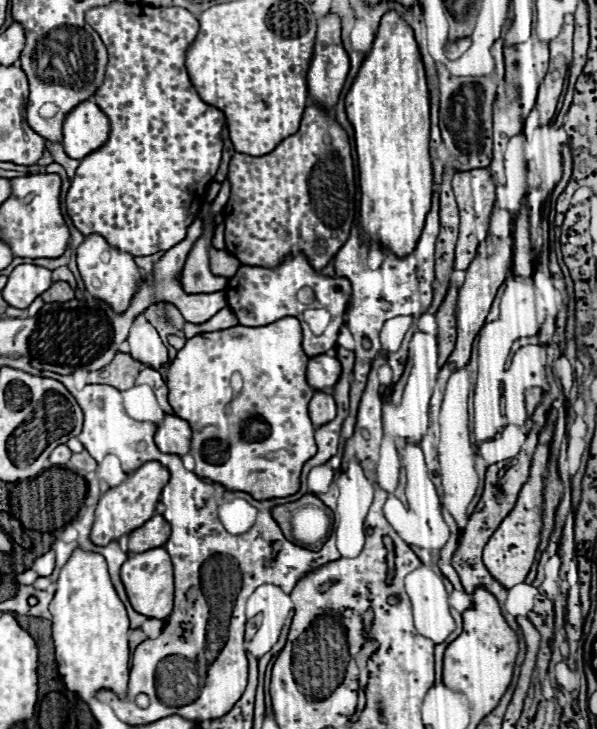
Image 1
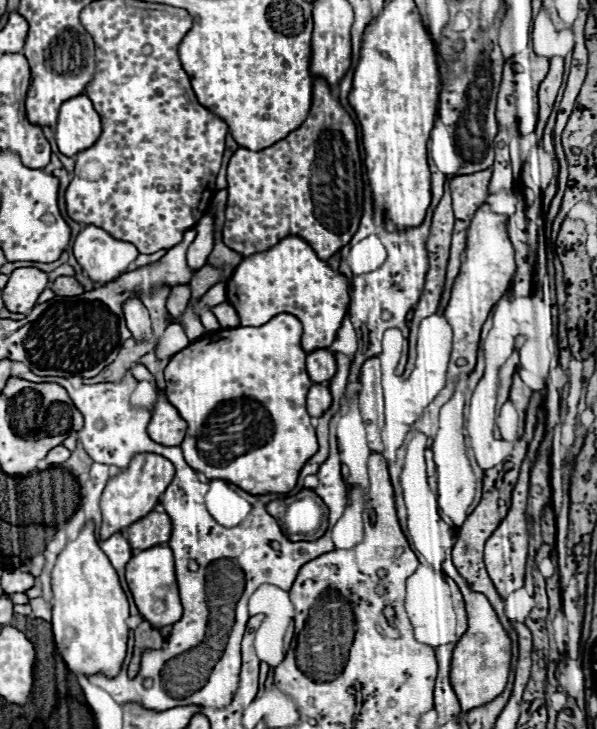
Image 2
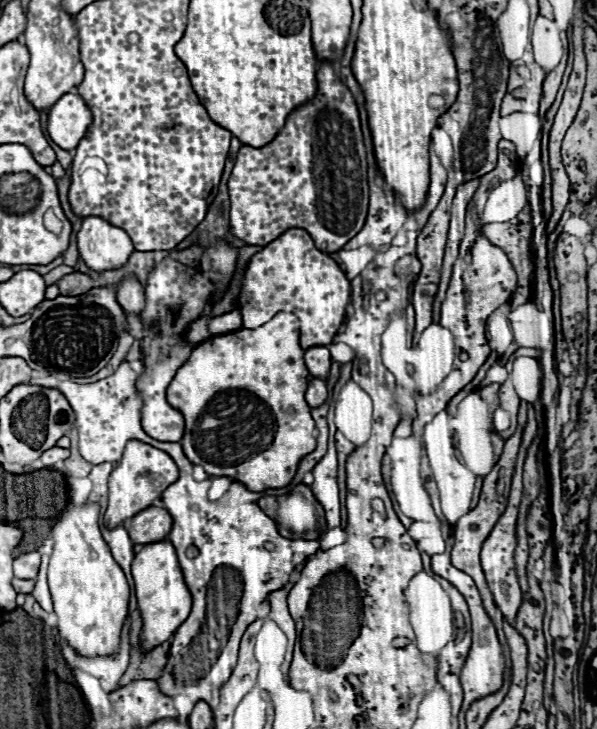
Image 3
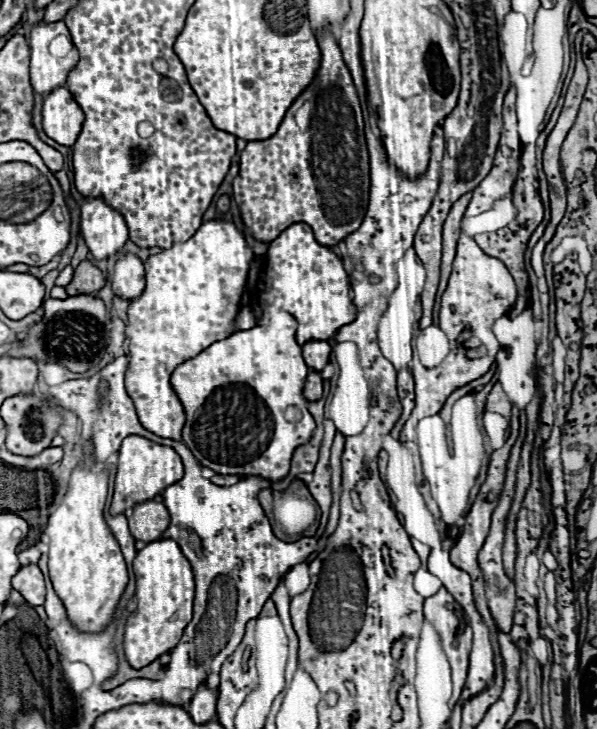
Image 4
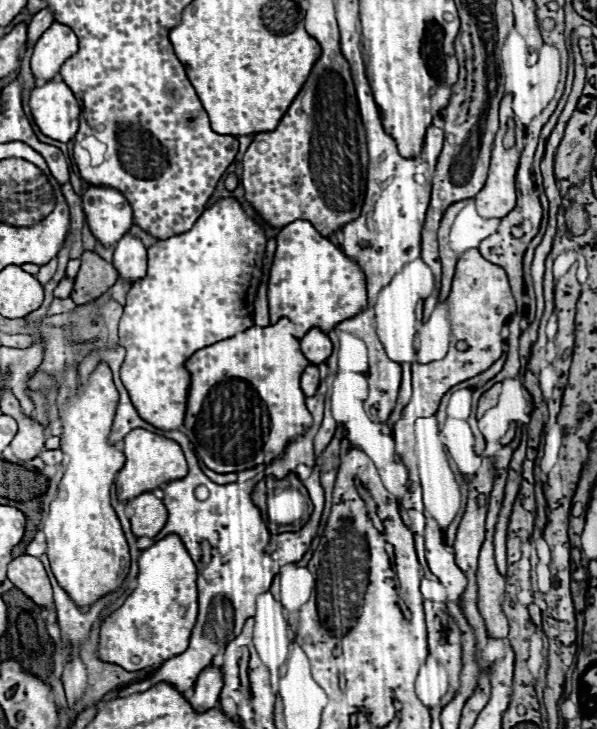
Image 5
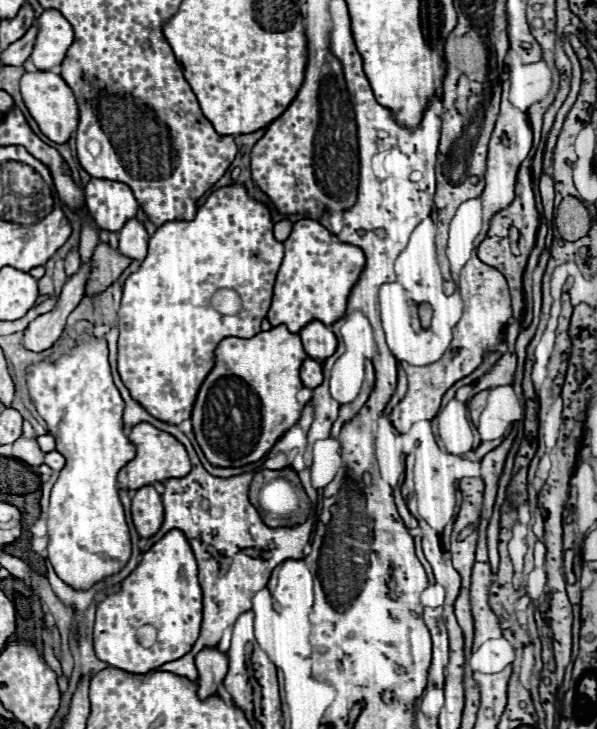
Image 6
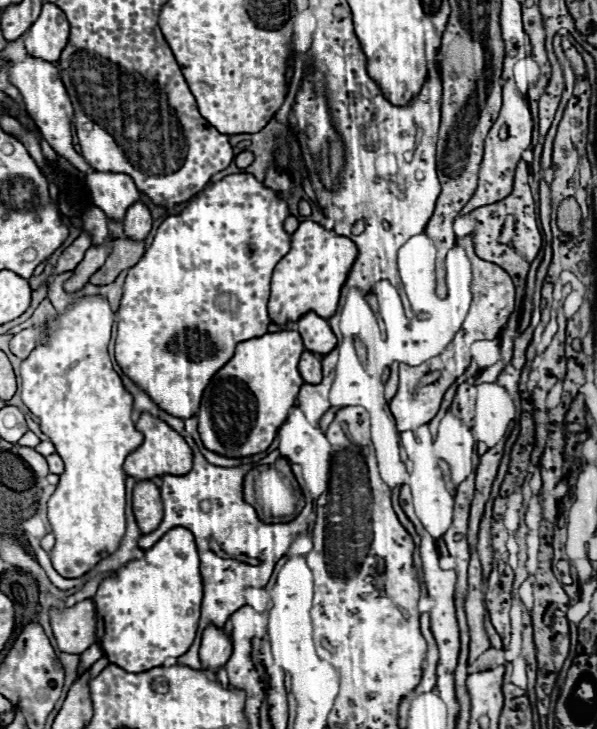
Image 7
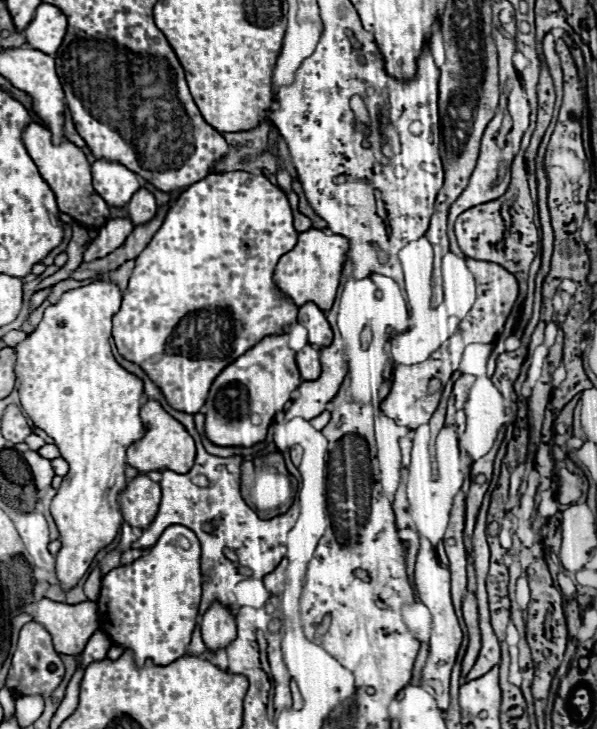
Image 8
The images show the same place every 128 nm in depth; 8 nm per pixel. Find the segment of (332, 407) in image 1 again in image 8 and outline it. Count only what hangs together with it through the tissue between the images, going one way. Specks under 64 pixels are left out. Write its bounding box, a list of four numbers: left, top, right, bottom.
[296,346,320,380]

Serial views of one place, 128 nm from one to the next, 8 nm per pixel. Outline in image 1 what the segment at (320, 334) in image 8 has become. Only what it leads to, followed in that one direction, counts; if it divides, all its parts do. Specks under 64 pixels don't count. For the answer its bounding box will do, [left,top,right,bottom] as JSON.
[306,354,340,390]

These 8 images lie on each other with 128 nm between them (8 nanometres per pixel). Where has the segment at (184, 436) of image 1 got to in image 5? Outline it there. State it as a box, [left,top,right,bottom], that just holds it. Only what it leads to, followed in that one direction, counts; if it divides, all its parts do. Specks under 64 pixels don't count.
[120,198,266,430]

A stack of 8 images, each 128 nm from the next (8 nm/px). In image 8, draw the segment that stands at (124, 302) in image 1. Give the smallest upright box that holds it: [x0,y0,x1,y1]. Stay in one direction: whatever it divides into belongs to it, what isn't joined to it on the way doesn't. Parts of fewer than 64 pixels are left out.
[92,158,140,206]

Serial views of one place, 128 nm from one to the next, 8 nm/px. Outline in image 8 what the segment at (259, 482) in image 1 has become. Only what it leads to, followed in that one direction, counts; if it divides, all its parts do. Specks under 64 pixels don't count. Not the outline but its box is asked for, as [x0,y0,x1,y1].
[204,336,302,446]

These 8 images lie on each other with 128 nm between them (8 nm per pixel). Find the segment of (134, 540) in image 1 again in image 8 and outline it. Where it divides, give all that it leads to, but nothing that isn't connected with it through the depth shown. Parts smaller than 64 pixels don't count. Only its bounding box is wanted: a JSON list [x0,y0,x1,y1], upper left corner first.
[118,474,160,528]

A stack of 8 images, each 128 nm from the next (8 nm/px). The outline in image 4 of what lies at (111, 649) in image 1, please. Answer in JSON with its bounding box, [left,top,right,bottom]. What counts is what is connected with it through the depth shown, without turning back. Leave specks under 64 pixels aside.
[44,458,129,632]

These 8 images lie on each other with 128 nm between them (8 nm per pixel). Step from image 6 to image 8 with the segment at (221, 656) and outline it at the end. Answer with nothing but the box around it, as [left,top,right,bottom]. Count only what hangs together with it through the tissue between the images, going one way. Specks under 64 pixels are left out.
[202,602,236,652]

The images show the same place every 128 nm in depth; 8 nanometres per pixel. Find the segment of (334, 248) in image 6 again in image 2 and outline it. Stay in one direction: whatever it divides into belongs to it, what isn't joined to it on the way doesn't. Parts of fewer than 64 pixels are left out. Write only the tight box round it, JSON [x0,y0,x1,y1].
[226,236,350,352]

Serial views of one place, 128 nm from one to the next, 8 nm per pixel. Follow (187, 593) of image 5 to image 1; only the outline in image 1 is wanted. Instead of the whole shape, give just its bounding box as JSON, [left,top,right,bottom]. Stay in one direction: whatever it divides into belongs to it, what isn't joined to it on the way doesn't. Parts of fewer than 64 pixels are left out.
[120,548,174,620]

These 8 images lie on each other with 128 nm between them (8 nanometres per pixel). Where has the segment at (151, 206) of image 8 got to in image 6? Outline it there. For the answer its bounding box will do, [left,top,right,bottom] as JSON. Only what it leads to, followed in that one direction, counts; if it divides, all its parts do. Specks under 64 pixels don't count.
[118,218,148,260]

